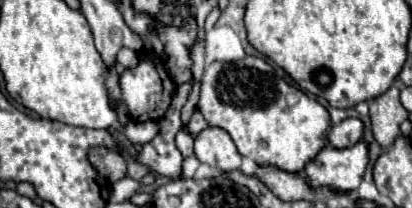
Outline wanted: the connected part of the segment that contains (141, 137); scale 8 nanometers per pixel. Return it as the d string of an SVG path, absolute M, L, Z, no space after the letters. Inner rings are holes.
M129 120L123 126L123 134L127 134L127 138L133 144L147 144L149 140L153 140L159 134L159 124L155 120L147 120L147 122Z

